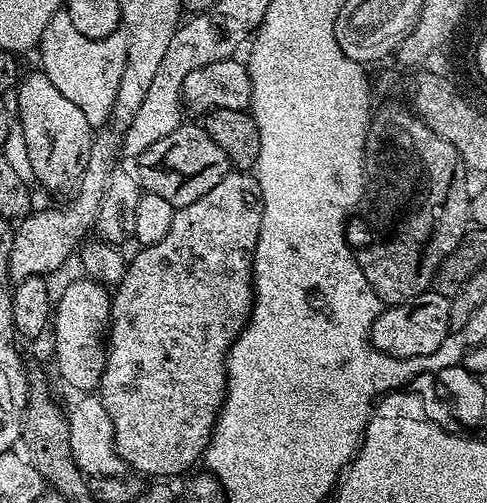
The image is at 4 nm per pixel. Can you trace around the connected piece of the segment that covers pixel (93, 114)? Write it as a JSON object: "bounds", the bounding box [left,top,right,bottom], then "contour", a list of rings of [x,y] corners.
{"bounds":[37,28,127,129],"contour":[[[46,28],[39,38],[37,54],[43,58],[43,74],[51,78],[53,85],[57,85],[57,89],[61,89],[61,93],[81,109],[81,113],[85,113],[92,129],[103,129],[112,118],[117,89],[126,69],[126,49],[127,41],[119,33],[110,35],[108,39],[90,39],[79,29],[50,31]]]}

